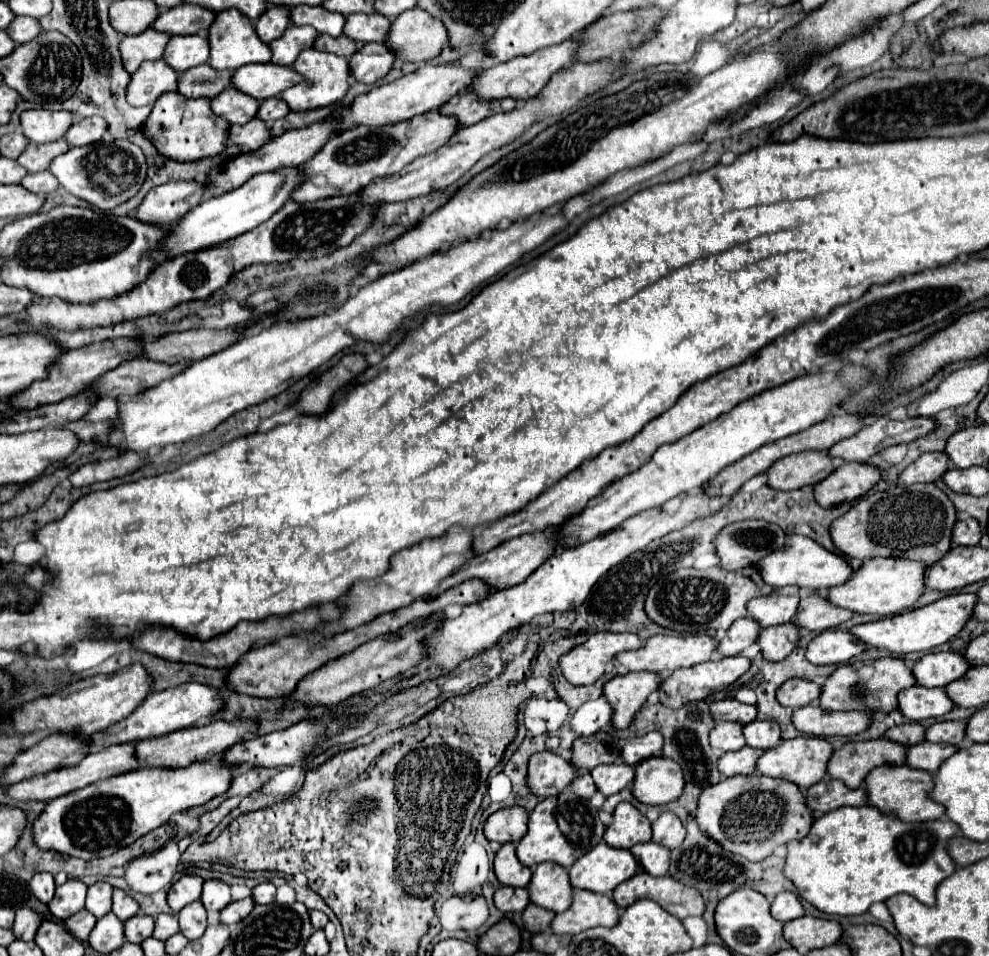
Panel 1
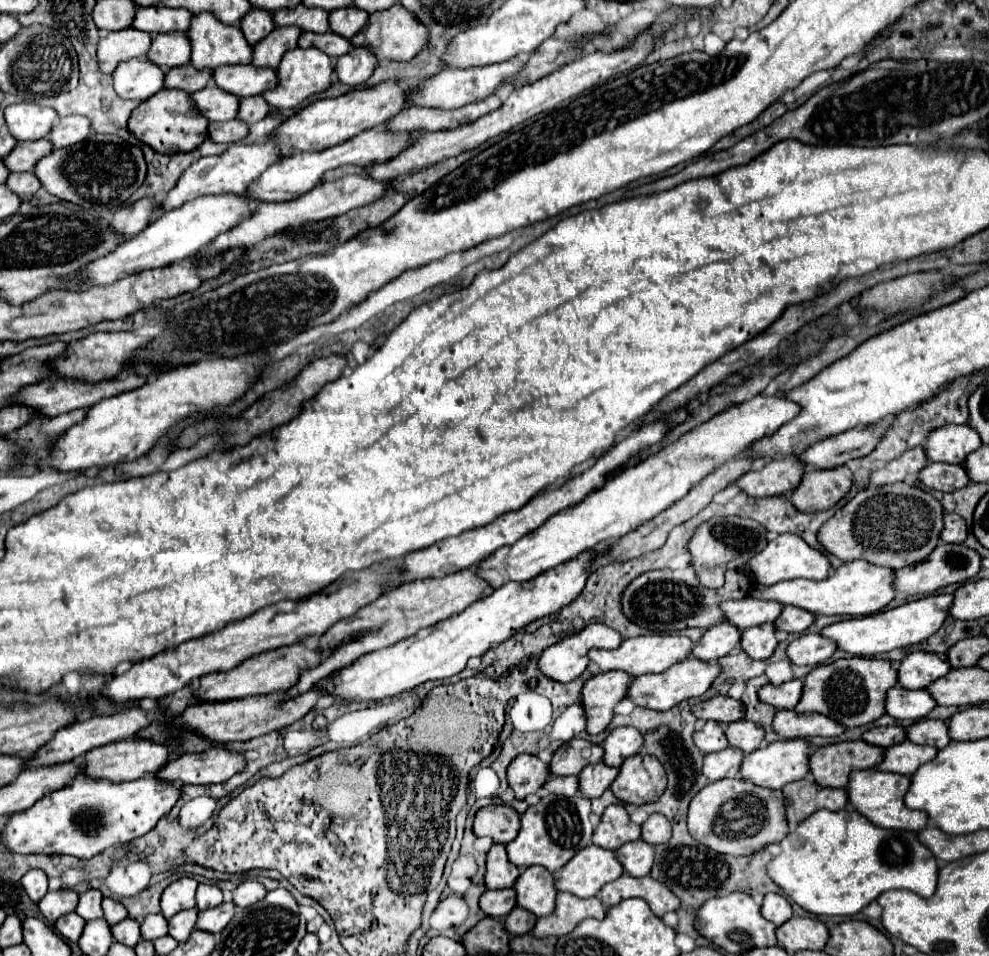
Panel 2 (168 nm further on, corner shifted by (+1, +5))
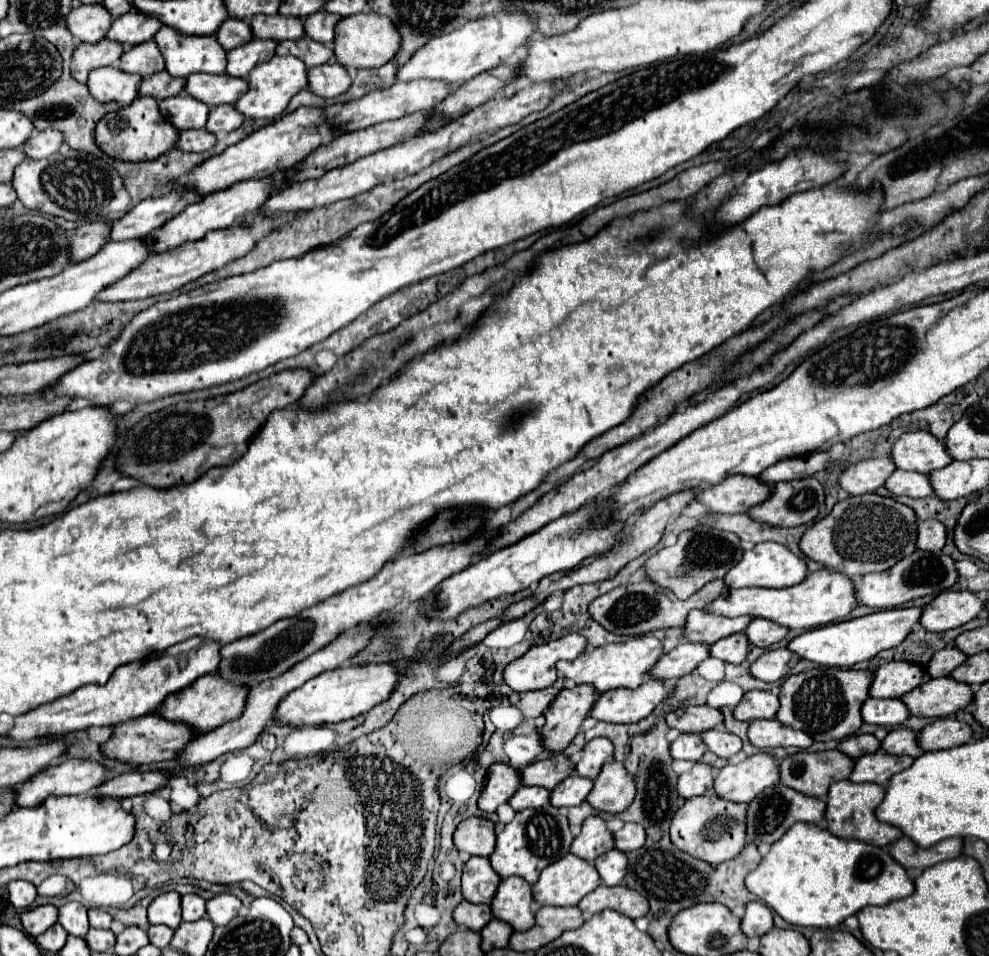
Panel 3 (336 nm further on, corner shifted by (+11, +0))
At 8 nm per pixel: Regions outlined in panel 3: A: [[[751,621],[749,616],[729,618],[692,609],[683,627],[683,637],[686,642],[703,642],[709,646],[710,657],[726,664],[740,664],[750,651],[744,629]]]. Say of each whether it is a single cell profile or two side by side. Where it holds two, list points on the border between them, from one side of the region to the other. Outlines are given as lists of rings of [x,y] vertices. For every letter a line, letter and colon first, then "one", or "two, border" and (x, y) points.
A: two, border (743, 632), (728, 634), (709, 646)

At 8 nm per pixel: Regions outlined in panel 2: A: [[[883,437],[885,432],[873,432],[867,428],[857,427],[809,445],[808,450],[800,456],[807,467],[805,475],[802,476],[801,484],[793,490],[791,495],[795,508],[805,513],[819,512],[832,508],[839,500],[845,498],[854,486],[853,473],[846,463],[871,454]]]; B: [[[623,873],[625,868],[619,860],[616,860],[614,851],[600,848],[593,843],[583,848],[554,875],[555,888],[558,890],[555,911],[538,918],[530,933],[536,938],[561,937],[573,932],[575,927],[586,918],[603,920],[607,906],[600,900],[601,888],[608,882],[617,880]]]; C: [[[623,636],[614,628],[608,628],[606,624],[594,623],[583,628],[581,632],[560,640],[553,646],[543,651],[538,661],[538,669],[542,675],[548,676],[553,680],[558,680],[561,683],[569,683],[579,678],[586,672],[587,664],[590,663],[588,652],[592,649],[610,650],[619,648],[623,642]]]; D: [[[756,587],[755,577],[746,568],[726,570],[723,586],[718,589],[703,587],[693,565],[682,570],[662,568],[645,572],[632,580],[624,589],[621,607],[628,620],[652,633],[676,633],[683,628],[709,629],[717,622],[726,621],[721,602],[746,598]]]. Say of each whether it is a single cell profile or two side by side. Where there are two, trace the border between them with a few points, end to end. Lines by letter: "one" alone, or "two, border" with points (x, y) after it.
A: two, border (845, 464), (842, 463), (828, 468), (807, 468)
B: two, border (558, 892), (569, 891), (580, 897), (598, 896)
C: one
D: one

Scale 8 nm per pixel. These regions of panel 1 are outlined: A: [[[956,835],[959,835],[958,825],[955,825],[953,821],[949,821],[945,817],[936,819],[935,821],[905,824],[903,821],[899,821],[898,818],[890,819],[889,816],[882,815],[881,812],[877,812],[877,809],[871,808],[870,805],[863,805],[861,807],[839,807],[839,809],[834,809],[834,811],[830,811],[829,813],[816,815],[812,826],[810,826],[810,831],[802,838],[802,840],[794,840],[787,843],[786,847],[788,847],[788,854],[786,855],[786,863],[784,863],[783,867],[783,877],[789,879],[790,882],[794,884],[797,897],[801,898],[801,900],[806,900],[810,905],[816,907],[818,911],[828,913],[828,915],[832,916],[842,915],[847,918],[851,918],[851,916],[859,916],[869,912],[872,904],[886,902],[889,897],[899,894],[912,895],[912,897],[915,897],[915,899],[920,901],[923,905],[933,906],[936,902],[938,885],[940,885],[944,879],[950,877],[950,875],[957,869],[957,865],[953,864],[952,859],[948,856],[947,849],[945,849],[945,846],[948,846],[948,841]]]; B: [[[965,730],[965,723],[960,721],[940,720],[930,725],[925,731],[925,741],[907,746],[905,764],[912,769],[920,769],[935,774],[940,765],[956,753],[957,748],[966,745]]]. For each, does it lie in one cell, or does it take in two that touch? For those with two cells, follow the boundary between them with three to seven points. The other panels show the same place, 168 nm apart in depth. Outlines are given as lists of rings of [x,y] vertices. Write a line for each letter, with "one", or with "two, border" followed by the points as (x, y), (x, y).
A: one
B: two, border (925, 741), (947, 742), (957, 747)

